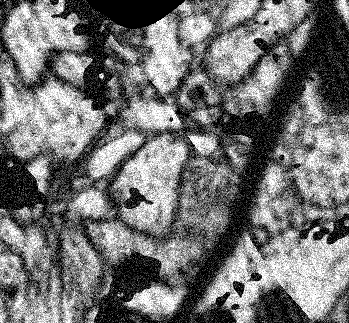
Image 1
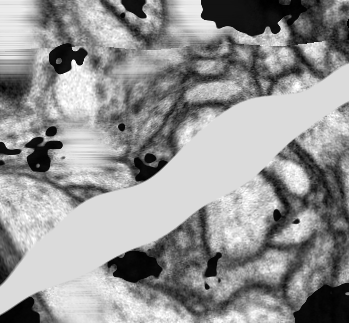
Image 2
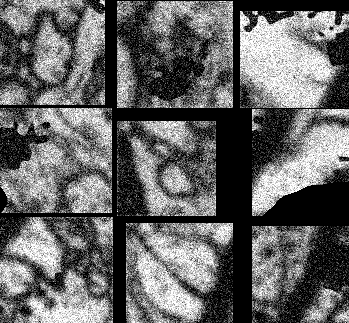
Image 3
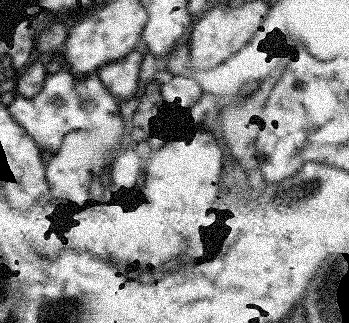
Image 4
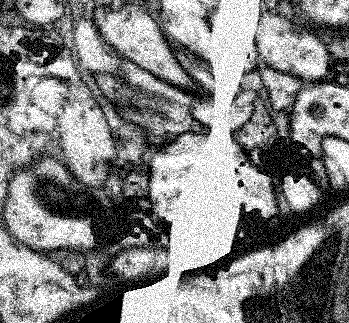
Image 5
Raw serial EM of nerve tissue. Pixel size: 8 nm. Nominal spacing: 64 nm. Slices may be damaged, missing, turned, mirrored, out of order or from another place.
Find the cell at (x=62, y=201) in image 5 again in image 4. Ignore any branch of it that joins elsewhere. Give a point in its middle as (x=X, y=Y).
(x=319, y=201)

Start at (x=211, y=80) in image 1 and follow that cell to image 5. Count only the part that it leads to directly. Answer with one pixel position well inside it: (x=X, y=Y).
(x=203, y=77)

